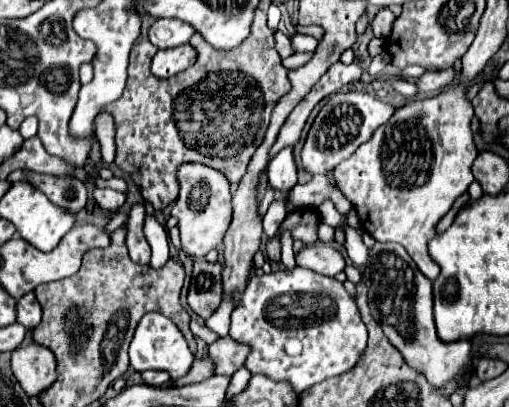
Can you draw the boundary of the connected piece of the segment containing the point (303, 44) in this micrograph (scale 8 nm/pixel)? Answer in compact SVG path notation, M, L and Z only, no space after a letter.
M297 33L291 37L291 41L293 41L295 51L315 51L315 47L317 47L317 39L311 35L299 35Z

